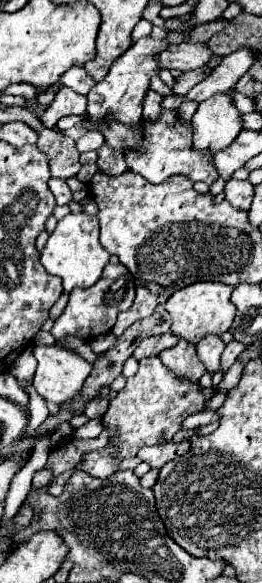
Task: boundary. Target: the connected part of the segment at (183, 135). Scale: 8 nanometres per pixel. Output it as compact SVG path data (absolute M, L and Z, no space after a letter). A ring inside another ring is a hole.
M162 109L162 115L158 121L154 121L154 123L140 121L134 127L126 127L122 123L116 123L114 119L108 119L106 125L96 125L96 123L88 121L86 117L82 119L80 125L86 129L102 131L102 135L106 137L106 145L120 149L126 155L126 163L128 163L130 171L142 175L150 183L164 183L164 179L168 179L170 175L184 175L192 181L204 181L204 183L212 185L218 177L214 163L212 163L212 155L208 151L192 149L192 127L190 127L190 123L182 123L176 117L176 111Z

